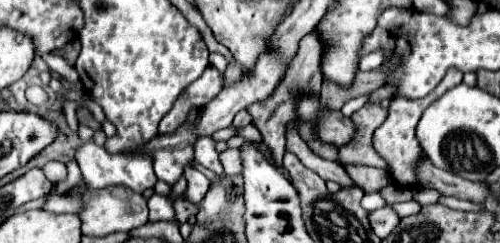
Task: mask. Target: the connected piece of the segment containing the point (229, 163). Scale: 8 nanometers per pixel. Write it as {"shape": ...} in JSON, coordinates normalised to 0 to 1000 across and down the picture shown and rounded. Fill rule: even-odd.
{"shape":[[[476,613],[440,621],[440,671],[448,679],[448,712],[480,712],[484,704],[484,663],[480,663]]]}

